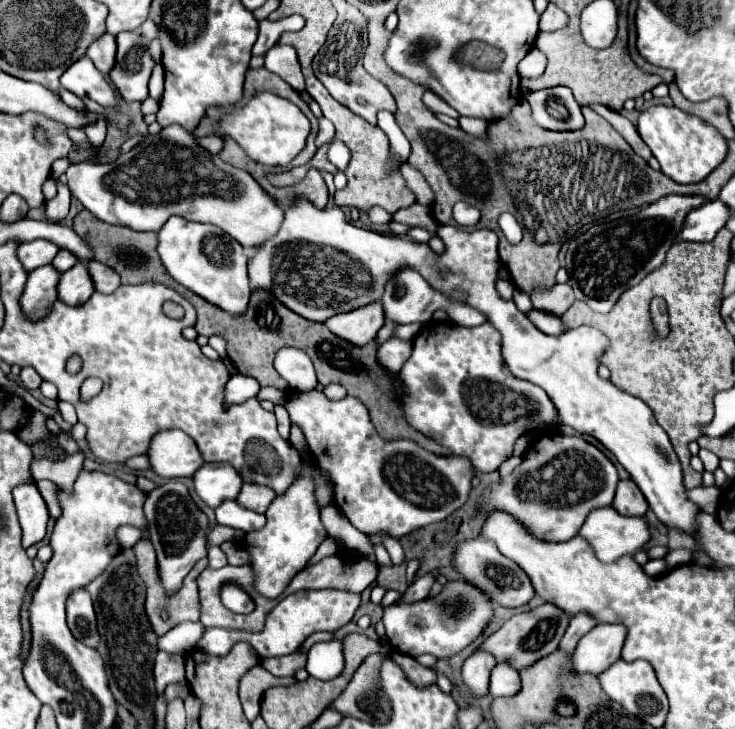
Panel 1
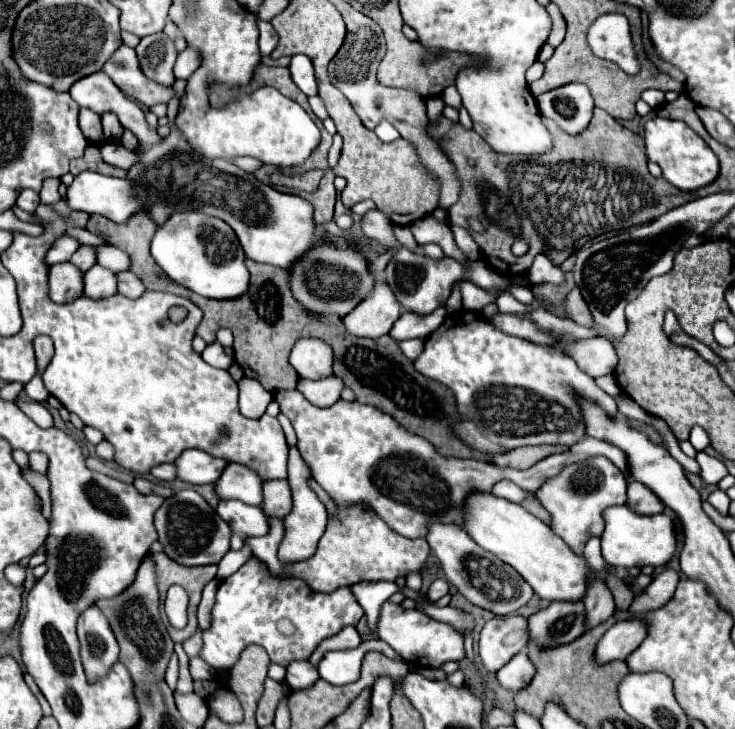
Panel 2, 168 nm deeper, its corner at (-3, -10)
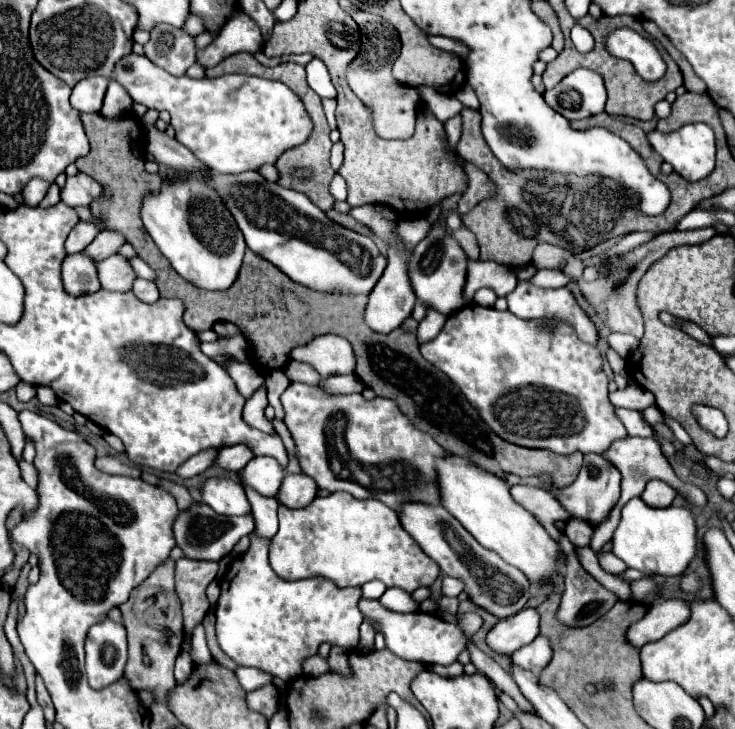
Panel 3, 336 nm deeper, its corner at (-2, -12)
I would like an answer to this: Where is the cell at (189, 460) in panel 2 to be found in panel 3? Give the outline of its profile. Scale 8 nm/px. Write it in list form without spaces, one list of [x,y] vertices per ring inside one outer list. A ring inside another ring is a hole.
[[[234,444],[234,446],[228,446],[228,448],[220,448],[220,452],[216,456],[216,464],[226,468],[226,470],[240,470],[252,458],[254,458],[254,454],[248,446]]]

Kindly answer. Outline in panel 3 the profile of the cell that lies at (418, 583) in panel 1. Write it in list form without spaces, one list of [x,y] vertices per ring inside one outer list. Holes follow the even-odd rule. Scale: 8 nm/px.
[[[444,576],[444,580],[442,580],[442,592],[444,592],[444,596],[456,598],[462,590],[464,590],[464,582],[460,582],[460,580],[452,578],[452,576]]]

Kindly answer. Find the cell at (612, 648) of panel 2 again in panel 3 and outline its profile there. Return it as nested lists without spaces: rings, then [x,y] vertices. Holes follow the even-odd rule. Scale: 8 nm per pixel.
[[[672,598],[654,602],[650,612],[636,624],[628,628],[628,642],[632,646],[644,646],[648,642],[660,640],[664,634],[682,626],[690,618],[690,602]]]

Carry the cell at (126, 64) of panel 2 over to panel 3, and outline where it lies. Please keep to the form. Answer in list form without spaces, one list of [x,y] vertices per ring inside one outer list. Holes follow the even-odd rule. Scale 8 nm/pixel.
[[[130,54],[124,56],[114,70],[114,80],[118,80],[134,102],[146,104],[154,110],[168,110],[172,116],[172,126],[178,134],[180,144],[190,148],[208,168],[220,174],[240,174],[244,170],[258,170],[262,164],[276,164],[280,154],[288,148],[302,144],[312,132],[312,120],[308,118],[302,100],[278,80],[266,80],[256,76],[230,74],[220,78],[190,78],[190,76],[172,76],[160,66],[152,64],[146,56]]]

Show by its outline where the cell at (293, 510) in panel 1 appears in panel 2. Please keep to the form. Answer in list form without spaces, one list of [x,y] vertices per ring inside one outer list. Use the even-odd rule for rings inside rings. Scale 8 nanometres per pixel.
[[[291,448],[289,452],[289,486],[291,486],[291,496],[293,496],[293,508],[291,512],[283,518],[283,526],[285,526],[285,534],[283,534],[283,540],[281,540],[281,546],[279,546],[279,560],[283,564],[293,564],[293,562],[299,562],[299,560],[307,560],[315,554],[317,550],[317,542],[319,538],[323,536],[325,532],[325,526],[329,522],[327,518],[327,512],[325,512],[325,506],[323,502],[317,498],[317,494],[313,492],[313,488],[309,486],[309,480],[311,480],[311,474],[309,474],[309,468],[305,466],[301,454],[297,448]]]

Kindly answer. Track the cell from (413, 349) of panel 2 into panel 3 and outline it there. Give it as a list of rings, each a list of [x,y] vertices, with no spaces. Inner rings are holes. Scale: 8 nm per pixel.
[[[426,308],[426,318],[418,326],[418,342],[422,344],[422,342],[428,342],[428,340],[436,338],[446,320],[448,320],[446,314],[436,312],[434,308]]]

